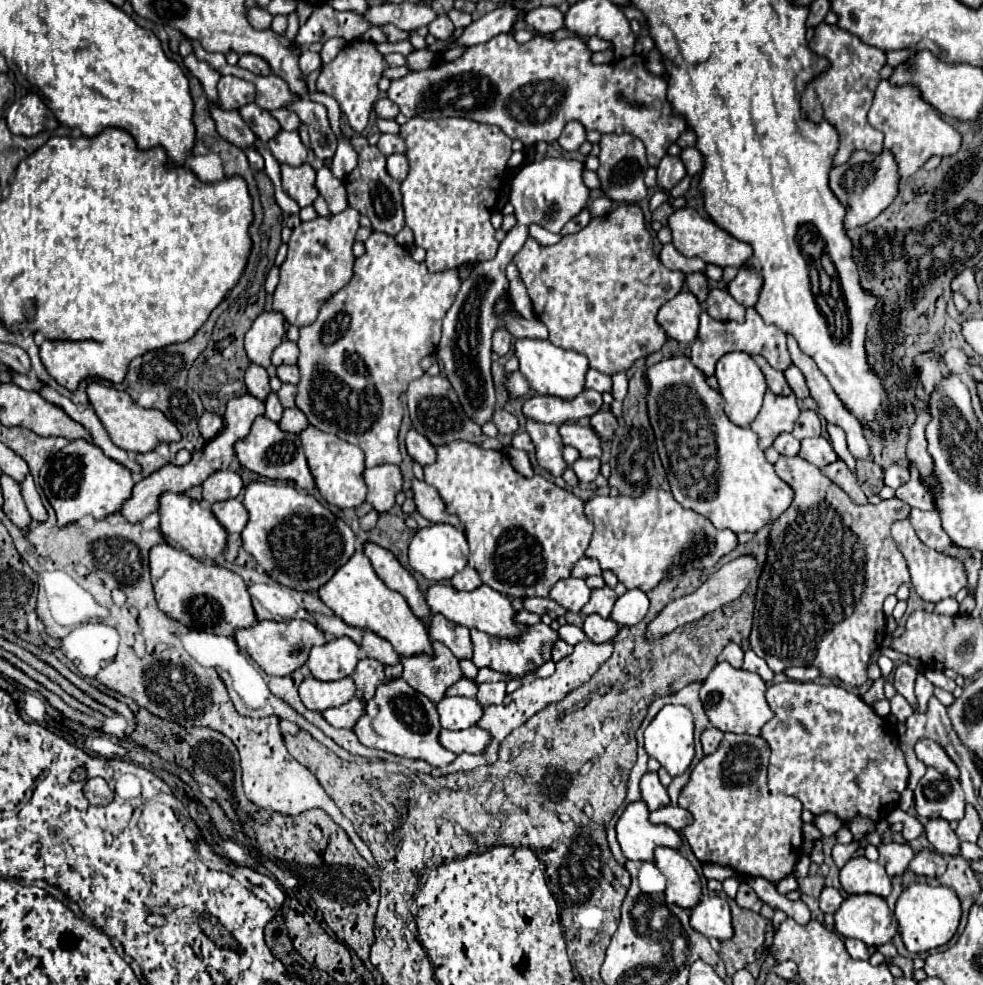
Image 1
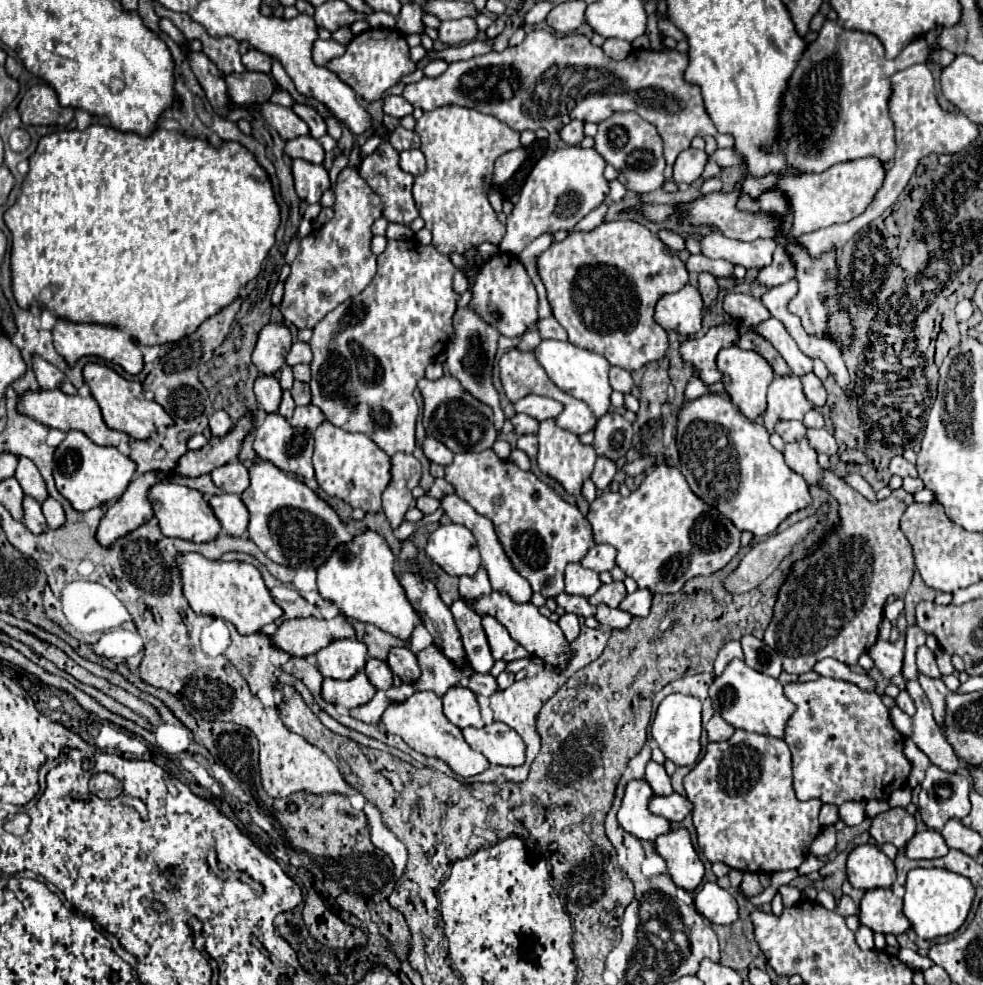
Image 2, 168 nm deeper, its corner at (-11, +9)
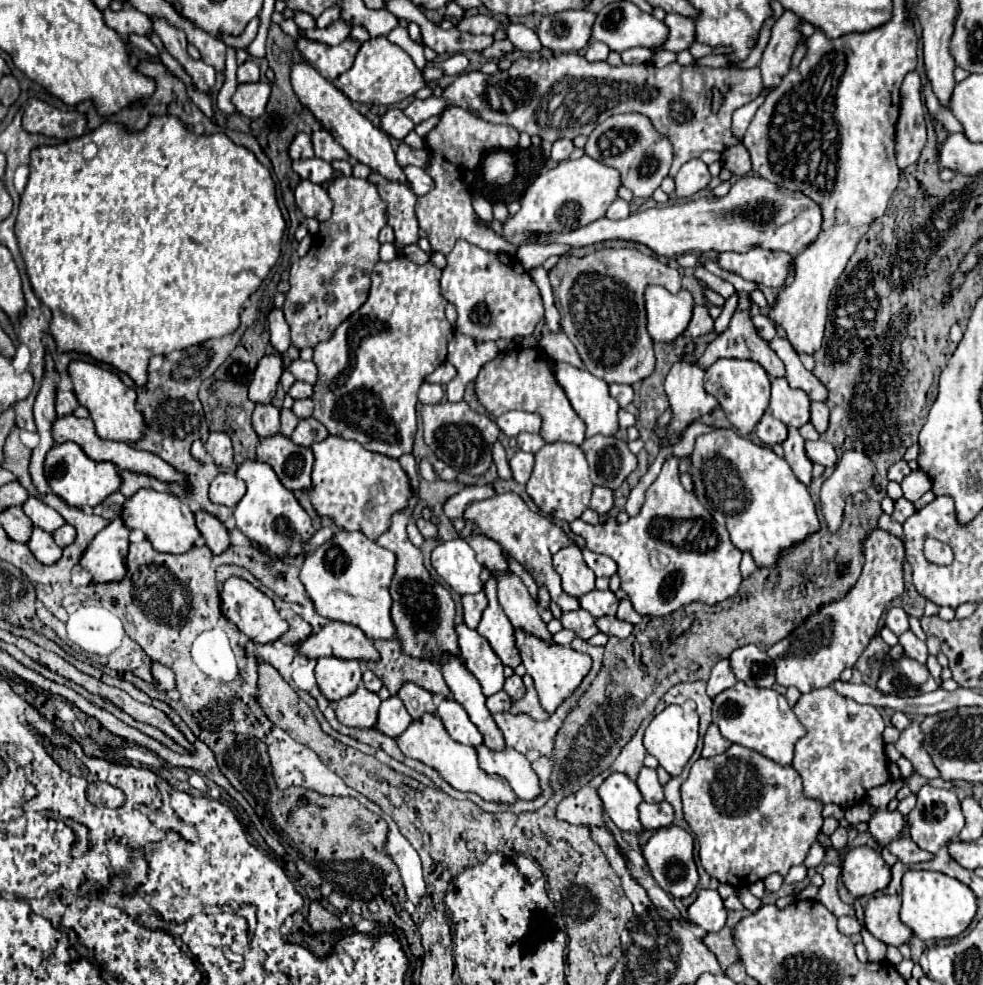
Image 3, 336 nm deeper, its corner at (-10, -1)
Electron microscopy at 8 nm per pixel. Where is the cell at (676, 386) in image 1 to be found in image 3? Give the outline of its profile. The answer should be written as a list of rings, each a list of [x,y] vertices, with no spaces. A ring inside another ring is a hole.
[[[717,428],[697,438],[695,450],[691,454],[691,478],[695,482],[697,500],[713,514],[717,524],[729,530],[731,542],[739,550],[751,552],[759,568],[777,566],[785,550],[805,542],[811,534],[819,532],[821,528],[815,502],[809,496],[809,488],[795,478],[789,464],[783,458],[779,458],[771,448],[757,446],[749,438],[739,436],[735,430]]]

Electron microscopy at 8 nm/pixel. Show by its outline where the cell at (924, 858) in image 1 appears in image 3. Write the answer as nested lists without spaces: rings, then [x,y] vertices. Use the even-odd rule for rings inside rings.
[[[901,836],[897,840],[891,840],[887,844],[887,850],[891,854],[895,854],[903,864],[915,864],[915,862],[925,862],[925,860],[931,860],[933,854],[921,850],[911,838],[907,836]]]

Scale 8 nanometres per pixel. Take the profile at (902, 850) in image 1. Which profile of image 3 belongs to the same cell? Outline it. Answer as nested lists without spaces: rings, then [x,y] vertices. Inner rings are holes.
[[[875,810],[869,820],[869,832],[879,844],[887,844],[901,836],[901,830],[905,826],[905,818],[897,810]]]

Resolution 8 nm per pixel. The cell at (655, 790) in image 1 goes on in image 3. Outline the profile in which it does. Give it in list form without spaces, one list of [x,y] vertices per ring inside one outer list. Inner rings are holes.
[[[643,768],[637,778],[637,788],[645,802],[661,802],[663,800],[663,786],[657,780],[657,772],[653,768]]]

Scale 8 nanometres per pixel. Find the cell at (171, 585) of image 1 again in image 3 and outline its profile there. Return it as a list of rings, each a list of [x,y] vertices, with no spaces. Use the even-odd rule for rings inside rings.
[[[229,578],[223,586],[223,614],[237,624],[237,628],[249,636],[253,642],[259,644],[269,644],[275,642],[281,634],[287,632],[289,624],[279,616],[279,612],[273,606],[273,600],[267,598],[261,590],[257,590],[255,586],[251,586],[249,582],[241,580],[241,578]]]

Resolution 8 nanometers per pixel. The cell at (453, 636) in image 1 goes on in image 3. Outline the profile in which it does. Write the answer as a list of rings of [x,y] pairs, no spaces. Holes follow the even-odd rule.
[[[465,624],[457,626],[457,636],[465,666],[479,680],[483,694],[493,696],[495,692],[503,690],[503,664],[489,646],[489,642],[477,630],[471,630]]]

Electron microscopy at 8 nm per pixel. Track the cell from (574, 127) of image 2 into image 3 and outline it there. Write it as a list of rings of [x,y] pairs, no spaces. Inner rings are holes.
[[[561,138],[561,140],[555,140],[553,144],[553,150],[551,150],[551,160],[555,162],[561,162],[561,160],[567,160],[569,154],[573,152],[573,142],[567,140],[567,138]]]

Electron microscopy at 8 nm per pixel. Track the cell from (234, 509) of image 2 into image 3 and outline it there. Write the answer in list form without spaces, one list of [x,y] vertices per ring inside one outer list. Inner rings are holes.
[[[197,508],[195,510],[195,524],[197,524],[197,530],[201,532],[207,548],[213,554],[221,554],[221,552],[225,552],[229,548],[231,536],[229,536],[225,524],[217,516]]]

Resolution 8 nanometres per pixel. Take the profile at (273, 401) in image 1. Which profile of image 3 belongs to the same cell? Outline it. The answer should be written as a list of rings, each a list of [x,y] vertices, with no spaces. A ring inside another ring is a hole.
[[[285,408],[281,410],[281,434],[283,436],[291,436],[297,422],[299,422],[299,418],[293,414],[293,410],[285,410]]]

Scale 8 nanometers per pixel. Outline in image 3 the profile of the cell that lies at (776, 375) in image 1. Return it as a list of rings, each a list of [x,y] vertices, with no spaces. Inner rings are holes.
[[[739,294],[739,306],[737,306],[737,310],[735,310],[735,314],[733,314],[733,318],[731,318],[729,328],[707,346],[707,350],[703,352],[703,356],[701,356],[695,364],[697,364],[699,368],[707,370],[707,368],[709,368],[715,360],[719,360],[719,358],[753,360],[753,362],[761,364],[771,378],[781,378],[781,376],[785,376],[785,366],[783,366],[783,362],[781,362],[779,356],[769,348],[769,344],[757,334],[755,326],[753,326],[753,322],[751,322],[751,298],[749,298],[749,294]]]

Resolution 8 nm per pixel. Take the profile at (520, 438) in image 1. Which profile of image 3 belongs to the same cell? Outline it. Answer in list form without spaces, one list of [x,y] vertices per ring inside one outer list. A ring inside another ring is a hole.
[[[517,450],[515,456],[509,460],[509,466],[511,466],[511,472],[513,472],[513,480],[517,484],[527,484],[531,470],[533,470],[533,454]]]

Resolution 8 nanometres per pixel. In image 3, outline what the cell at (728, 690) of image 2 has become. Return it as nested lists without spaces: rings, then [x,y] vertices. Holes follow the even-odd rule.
[[[743,682],[713,698],[713,722],[729,742],[751,748],[781,766],[793,762],[795,742],[807,734],[783,694],[771,688],[749,688]]]

